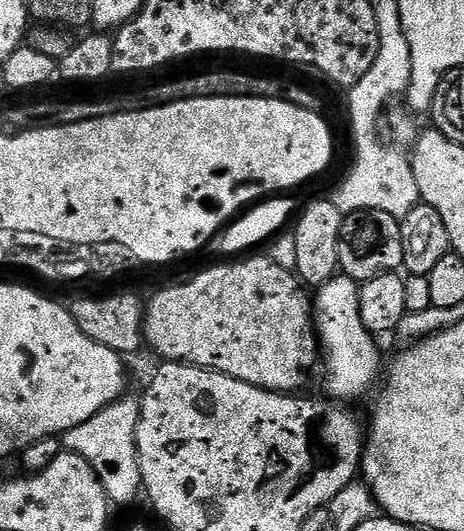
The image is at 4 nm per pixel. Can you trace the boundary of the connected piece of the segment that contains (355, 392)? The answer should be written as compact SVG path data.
M346 276L330 278L324 286L318 287L313 298L313 321L318 345L321 347L322 357L327 358L327 390L332 399L342 400L351 404L354 398L363 398L375 386L379 378L379 369L383 366L383 358L379 355L376 335L371 334L361 322L361 308L359 307L360 283L354 282Z

